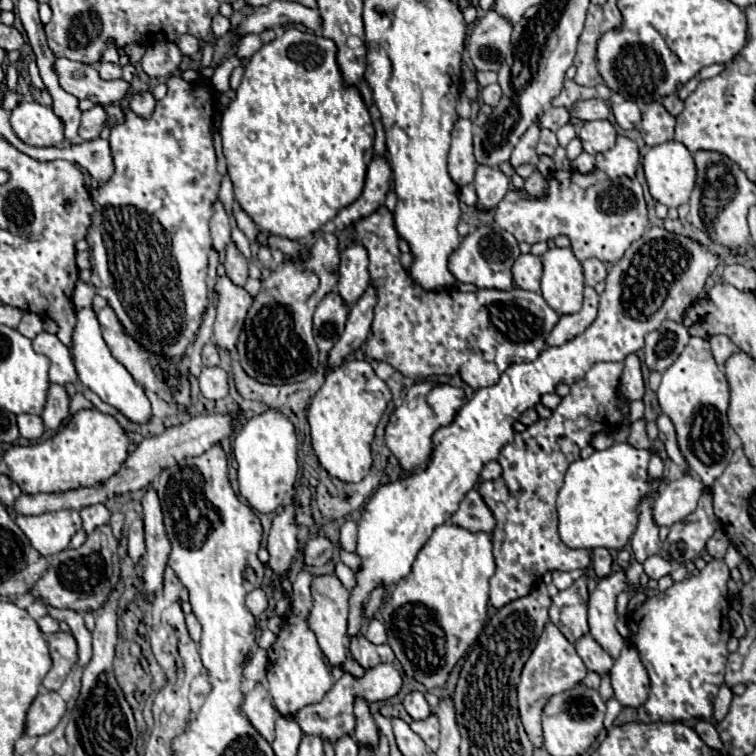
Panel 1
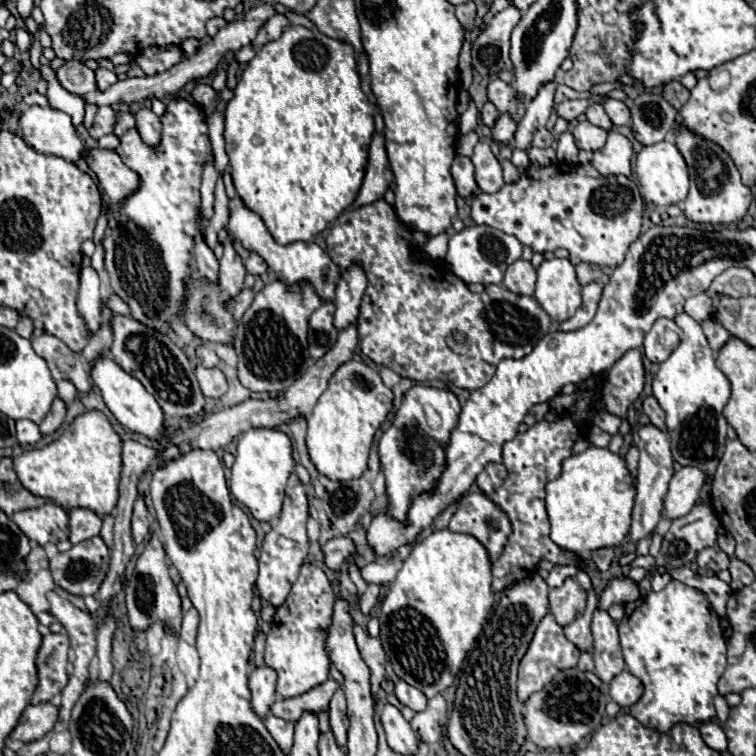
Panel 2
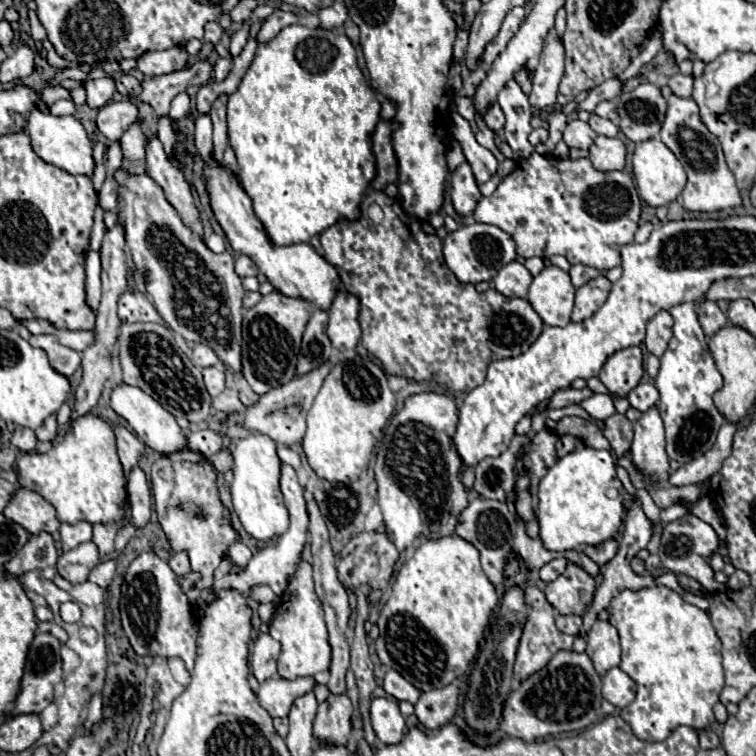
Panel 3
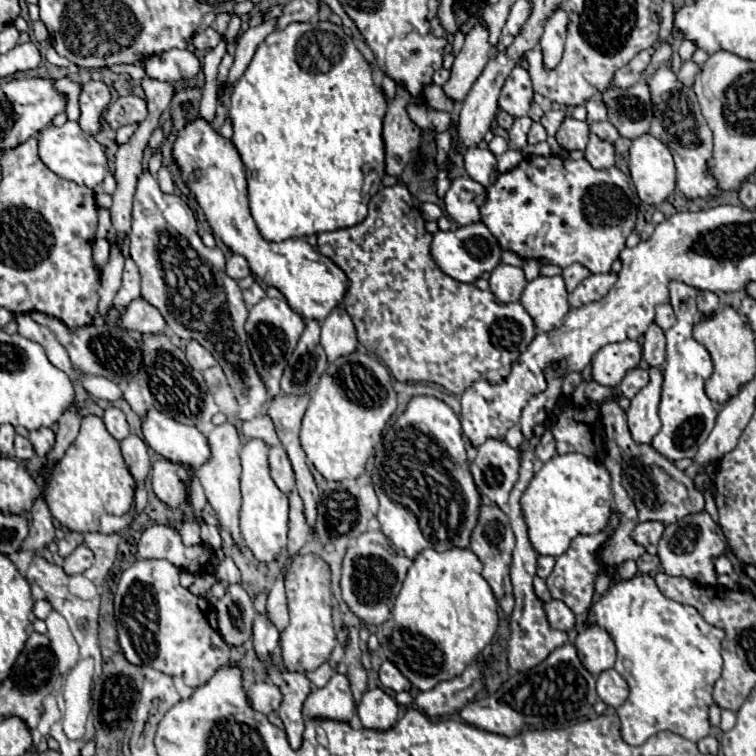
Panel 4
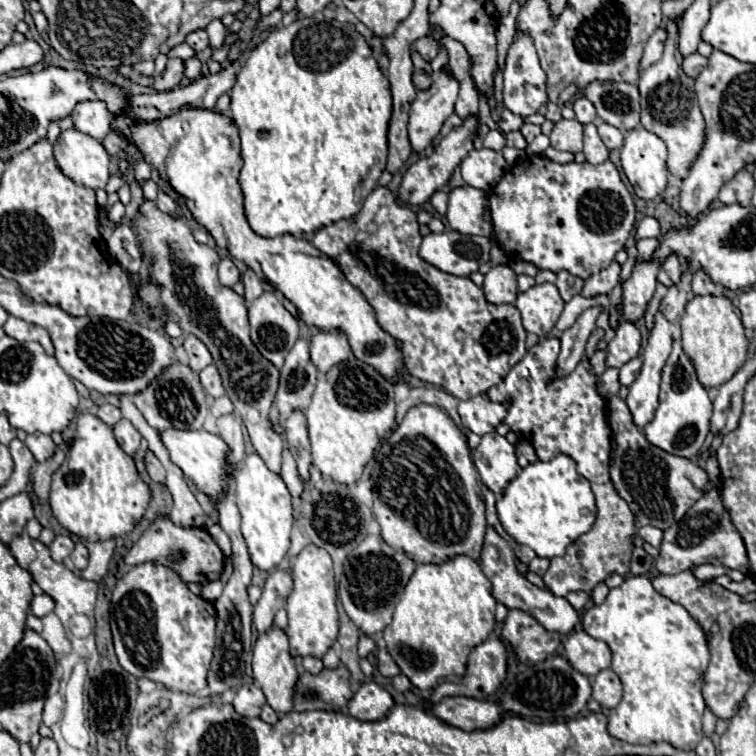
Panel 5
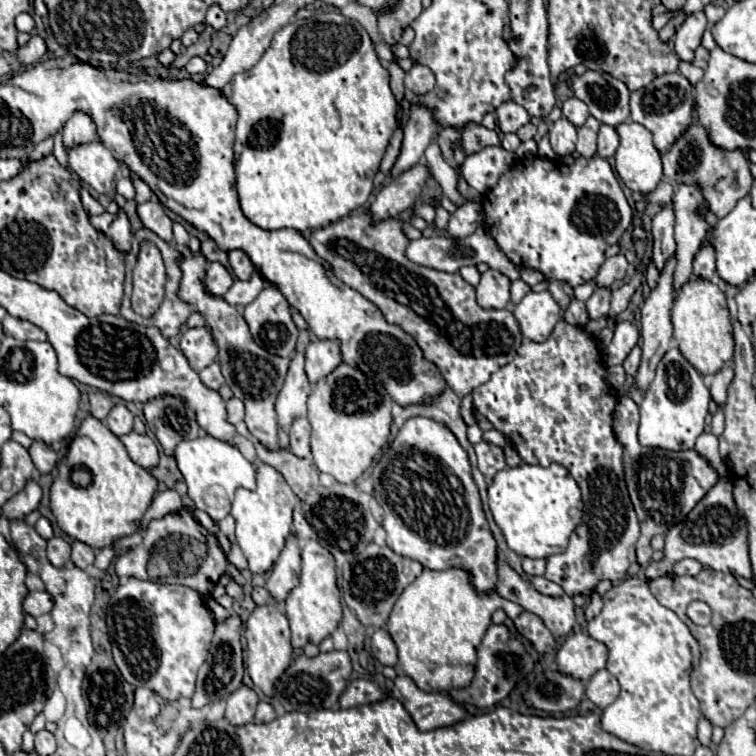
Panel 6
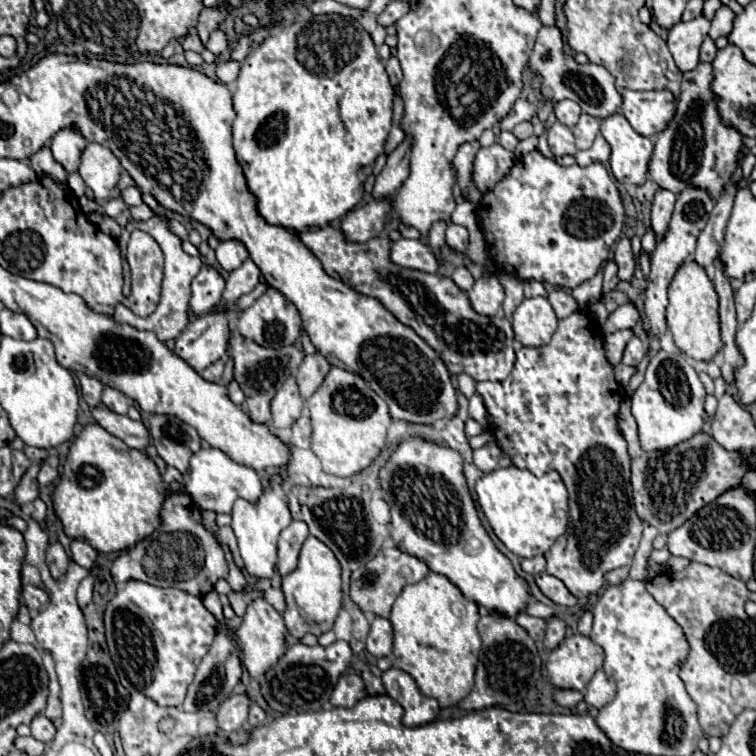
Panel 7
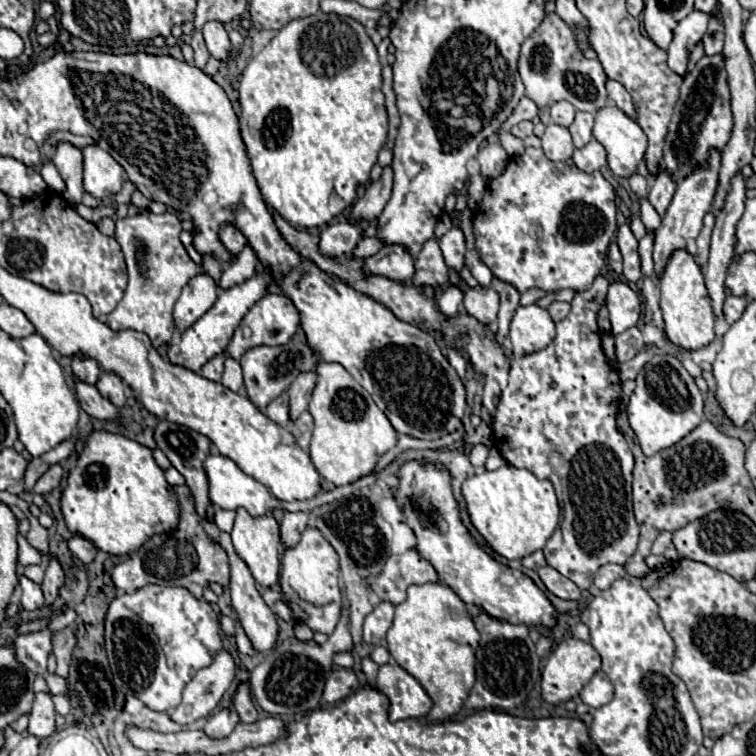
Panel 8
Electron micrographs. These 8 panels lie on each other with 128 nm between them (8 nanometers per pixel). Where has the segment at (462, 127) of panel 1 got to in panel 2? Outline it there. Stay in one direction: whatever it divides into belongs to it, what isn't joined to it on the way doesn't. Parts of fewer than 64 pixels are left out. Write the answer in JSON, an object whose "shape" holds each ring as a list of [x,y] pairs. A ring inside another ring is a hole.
{"shape":[[[456,156],[452,162],[452,178],[456,184],[456,190],[462,198],[470,198],[472,192],[476,190],[474,182],[474,166],[468,156]]]}

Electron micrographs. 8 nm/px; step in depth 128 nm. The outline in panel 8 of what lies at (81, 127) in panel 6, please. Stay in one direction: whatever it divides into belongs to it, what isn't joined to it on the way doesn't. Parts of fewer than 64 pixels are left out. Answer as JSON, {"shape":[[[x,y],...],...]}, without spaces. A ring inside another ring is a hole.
{"shape":[[[60,142],[56,146],[56,152],[52,156],[54,166],[60,170],[64,182],[66,182],[66,192],[64,198],[72,204],[82,202],[82,150],[72,146],[70,142]]]}

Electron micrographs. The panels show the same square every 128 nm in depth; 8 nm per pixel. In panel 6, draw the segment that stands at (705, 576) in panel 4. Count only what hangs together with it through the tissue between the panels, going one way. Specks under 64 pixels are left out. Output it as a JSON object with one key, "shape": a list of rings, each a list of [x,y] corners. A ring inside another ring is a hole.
{"shape":[[[720,478],[708,490],[708,494],[686,516],[684,524],[676,524],[668,530],[664,558],[658,562],[650,562],[646,566],[646,576],[658,578],[671,574],[674,564],[682,558],[694,558],[702,566],[708,566],[718,572],[752,578],[752,568],[750,568],[750,558],[748,558],[748,530],[746,530],[744,516],[738,512],[734,504],[732,482],[728,478]]]}

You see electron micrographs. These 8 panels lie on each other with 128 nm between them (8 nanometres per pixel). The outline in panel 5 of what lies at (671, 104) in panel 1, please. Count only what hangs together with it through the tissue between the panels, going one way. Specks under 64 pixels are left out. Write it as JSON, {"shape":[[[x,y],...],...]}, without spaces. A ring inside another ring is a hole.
{"shape":[[[694,52],[694,54],[690,54],[690,56],[684,58],[684,62],[682,62],[682,70],[684,70],[686,76],[696,78],[696,76],[700,74],[700,70],[706,66],[706,62],[708,62],[708,60],[706,60],[704,56],[700,56],[698,52]]]}

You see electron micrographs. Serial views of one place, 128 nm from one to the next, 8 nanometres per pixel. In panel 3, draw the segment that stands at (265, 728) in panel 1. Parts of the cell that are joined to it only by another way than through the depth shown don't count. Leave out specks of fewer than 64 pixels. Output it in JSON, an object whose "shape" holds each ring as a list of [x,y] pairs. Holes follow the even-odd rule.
{"shape":[[[260,634],[256,644],[254,644],[254,652],[252,652],[252,674],[256,676],[256,680],[262,684],[268,678],[276,678],[278,670],[276,670],[276,660],[280,654],[280,646],[276,646],[276,642],[272,642],[270,634]]]}

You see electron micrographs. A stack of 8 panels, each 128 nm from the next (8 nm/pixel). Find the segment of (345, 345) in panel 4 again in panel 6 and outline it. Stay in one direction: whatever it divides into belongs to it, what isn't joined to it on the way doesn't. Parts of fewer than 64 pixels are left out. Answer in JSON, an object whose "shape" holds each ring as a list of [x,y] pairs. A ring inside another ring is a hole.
{"shape":[[[312,340],[306,348],[306,374],[312,384],[326,378],[342,362],[338,340]]]}

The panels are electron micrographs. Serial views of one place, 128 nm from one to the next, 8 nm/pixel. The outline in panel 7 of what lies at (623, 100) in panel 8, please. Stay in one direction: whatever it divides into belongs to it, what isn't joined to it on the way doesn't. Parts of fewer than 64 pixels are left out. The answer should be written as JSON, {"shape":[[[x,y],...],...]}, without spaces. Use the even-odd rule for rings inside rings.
{"shape":[[[622,90],[622,100],[620,112],[628,118],[632,128],[642,136],[652,138],[664,132],[672,122],[678,98],[670,90]]]}

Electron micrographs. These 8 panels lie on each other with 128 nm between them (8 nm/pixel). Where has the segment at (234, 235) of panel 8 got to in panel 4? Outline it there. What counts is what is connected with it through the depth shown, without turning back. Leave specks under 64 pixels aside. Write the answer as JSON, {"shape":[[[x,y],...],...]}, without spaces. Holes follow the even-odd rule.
{"shape":[[[252,284],[252,288],[248,288],[248,290],[244,290],[244,302],[246,302],[246,306],[250,308],[250,306],[254,306],[254,304],[258,304],[262,298],[264,298],[266,294],[264,294],[264,290],[262,290],[262,286],[260,284]]]}

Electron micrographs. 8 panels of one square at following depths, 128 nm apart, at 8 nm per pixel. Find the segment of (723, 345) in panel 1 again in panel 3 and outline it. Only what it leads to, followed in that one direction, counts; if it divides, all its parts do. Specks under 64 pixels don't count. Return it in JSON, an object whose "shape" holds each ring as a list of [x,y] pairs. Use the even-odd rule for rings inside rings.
{"shape":[[[702,302],[698,306],[698,320],[700,320],[700,326],[708,338],[712,338],[718,330],[728,326],[726,316],[720,312],[716,302]]]}

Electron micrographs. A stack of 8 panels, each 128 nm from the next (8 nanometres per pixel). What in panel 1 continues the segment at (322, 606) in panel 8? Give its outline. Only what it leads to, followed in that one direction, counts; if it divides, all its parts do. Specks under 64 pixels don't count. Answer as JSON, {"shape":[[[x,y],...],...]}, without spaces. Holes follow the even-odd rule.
{"shape":[[[300,572],[294,580],[294,590],[292,590],[292,614],[284,618],[282,630],[278,634],[278,640],[270,646],[268,650],[268,690],[272,696],[274,708],[290,718],[296,712],[300,712],[308,704],[322,702],[324,694],[332,688],[332,676],[328,666],[324,664],[324,654],[316,642],[314,632],[308,628],[306,618],[312,608],[312,598],[310,598],[310,582],[312,582],[310,572]]]}

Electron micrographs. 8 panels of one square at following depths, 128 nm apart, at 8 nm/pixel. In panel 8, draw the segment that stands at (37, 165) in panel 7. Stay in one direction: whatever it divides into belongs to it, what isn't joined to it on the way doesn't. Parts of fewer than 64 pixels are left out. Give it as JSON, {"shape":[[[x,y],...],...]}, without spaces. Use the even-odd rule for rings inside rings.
{"shape":[[[52,162],[42,164],[40,176],[42,176],[44,182],[48,184],[48,188],[52,188],[52,190],[56,190],[56,192],[64,192],[64,190],[66,190],[66,184],[64,184],[62,176],[60,176],[60,172],[56,170],[56,166],[54,166]]]}

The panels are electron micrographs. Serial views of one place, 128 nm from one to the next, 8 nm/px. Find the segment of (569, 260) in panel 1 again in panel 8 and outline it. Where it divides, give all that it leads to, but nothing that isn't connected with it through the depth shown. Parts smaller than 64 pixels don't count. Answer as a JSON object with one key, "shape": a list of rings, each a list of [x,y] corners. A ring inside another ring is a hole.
{"shape":[[[538,304],[520,306],[514,312],[510,322],[510,340],[514,346],[514,354],[532,354],[548,346],[556,336],[554,320],[550,318],[546,308]]]}

